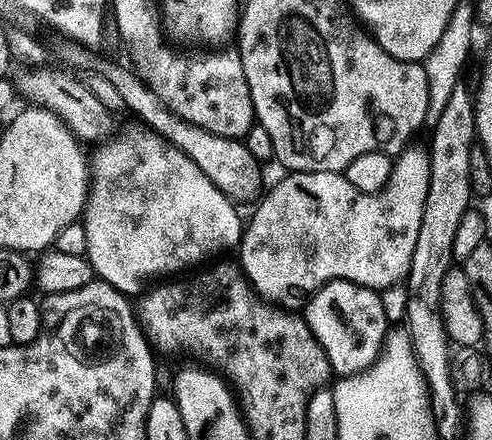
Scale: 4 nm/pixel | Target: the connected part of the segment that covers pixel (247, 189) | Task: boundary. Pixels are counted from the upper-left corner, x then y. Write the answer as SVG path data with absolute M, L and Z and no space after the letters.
M128 65L123 70L117 70L117 74L113 74L111 90L112 93L117 93L121 97L122 104L139 121L146 122L157 133L154 135L158 139L185 153L201 169L203 176L207 176L211 184L215 184L223 191L226 198L237 204L249 201L252 203L262 193L261 174L257 171L260 170L259 164L251 156L251 152L247 152L244 141L236 138L220 138L175 116L157 99L153 90L151 92L147 92L147 88L143 90L143 84L135 80L135 72Z

